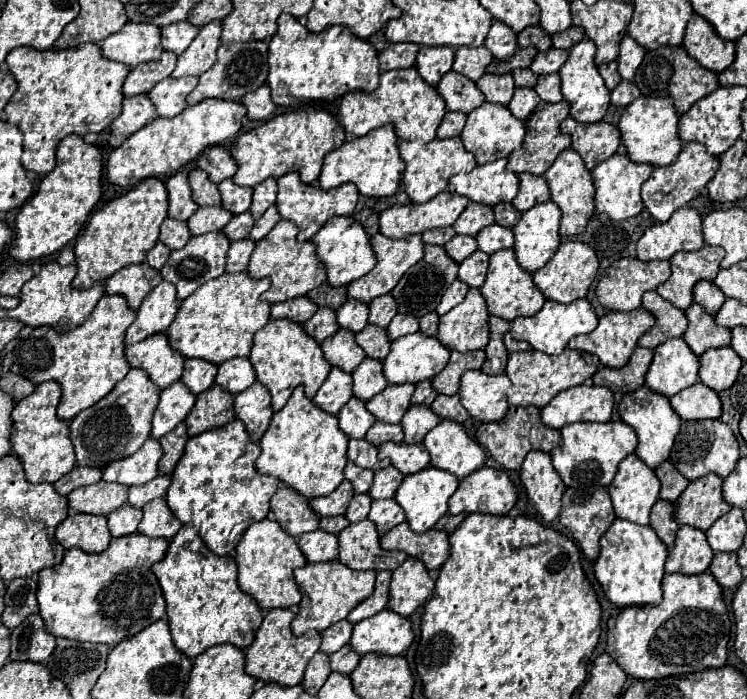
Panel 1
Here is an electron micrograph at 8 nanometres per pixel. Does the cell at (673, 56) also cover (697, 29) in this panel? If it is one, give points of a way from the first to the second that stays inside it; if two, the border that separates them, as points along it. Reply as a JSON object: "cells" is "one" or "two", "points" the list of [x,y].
{"cells":"two","points":[[683,44],[683,47],[685,47],[687,53],[693,59],[696,59],[703,67],[711,69],[711,71],[715,71],[718,74]]}

